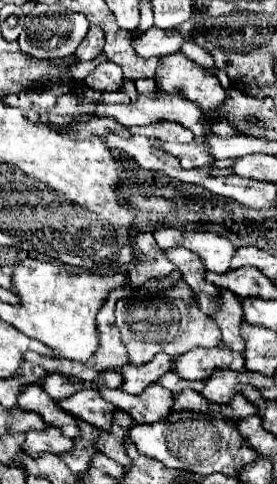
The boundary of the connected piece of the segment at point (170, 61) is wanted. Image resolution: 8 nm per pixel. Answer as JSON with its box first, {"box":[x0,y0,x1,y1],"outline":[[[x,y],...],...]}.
{"box":[156,53,242,137],"outline":[[[174,53],[174,55],[162,57],[162,65],[158,67],[158,73],[156,73],[156,85],[158,85],[158,89],[162,89],[164,93],[170,93],[170,95],[182,91],[186,99],[194,101],[194,103],[204,111],[204,117],[212,123],[212,125],[210,125],[210,135],[212,135],[212,133],[222,133],[222,137],[242,135],[242,131],[238,131],[238,129],[232,127],[228,121],[218,119],[218,117],[214,115],[214,109],[220,107],[222,101],[226,99],[226,93],[224,93],[224,89],[220,87],[218,79],[212,77],[212,75],[208,75],[208,73],[204,73],[202,67],[198,67],[198,65],[196,65],[194,61],[190,61],[186,55]]]}

